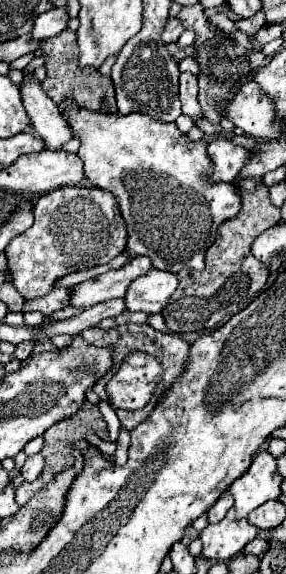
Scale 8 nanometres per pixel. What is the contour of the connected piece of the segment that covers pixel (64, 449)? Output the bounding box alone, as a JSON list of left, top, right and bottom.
[16,401,108,507]

